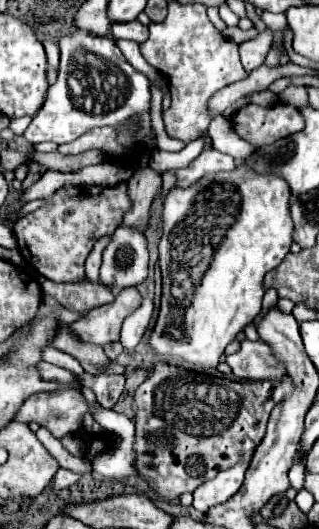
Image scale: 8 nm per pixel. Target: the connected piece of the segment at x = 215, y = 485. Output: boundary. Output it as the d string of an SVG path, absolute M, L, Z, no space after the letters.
M238 463L234 467L228 467L226 471L220 471L212 481L202 483L194 491L194 503L192 503L194 509L206 513L210 507L230 499L240 489L246 469L248 463Z

